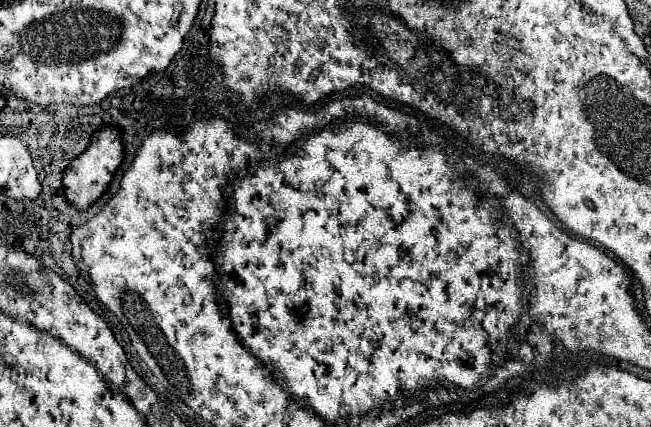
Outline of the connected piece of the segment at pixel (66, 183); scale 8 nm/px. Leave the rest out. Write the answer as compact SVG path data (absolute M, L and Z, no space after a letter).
M102 126L98 132L92 134L90 146L78 158L74 158L70 162L70 166L64 170L62 186L64 186L66 200L76 210L88 210L90 204L96 202L104 194L108 184L112 182L112 176L114 176L116 168L120 166L122 158L124 158L124 146L122 146L120 130L114 126Z

